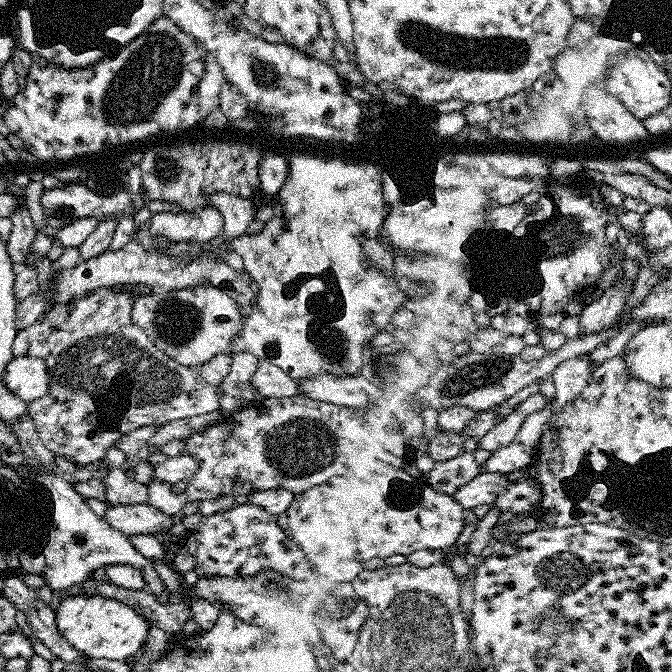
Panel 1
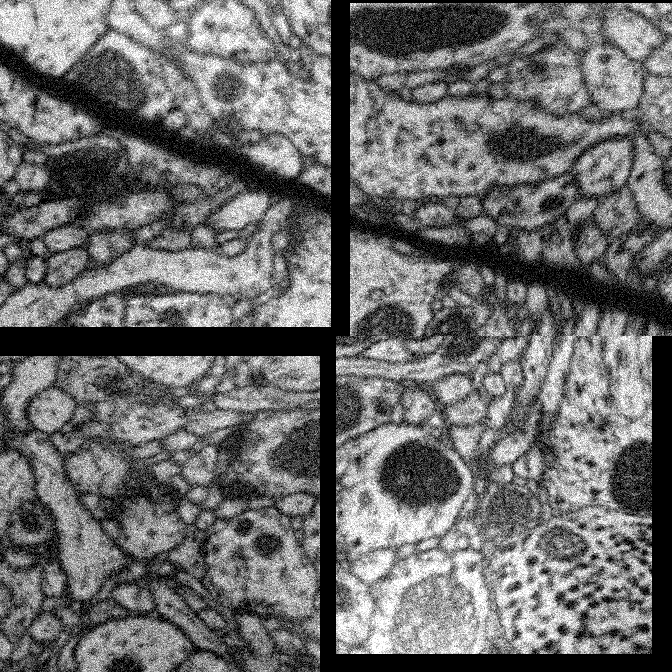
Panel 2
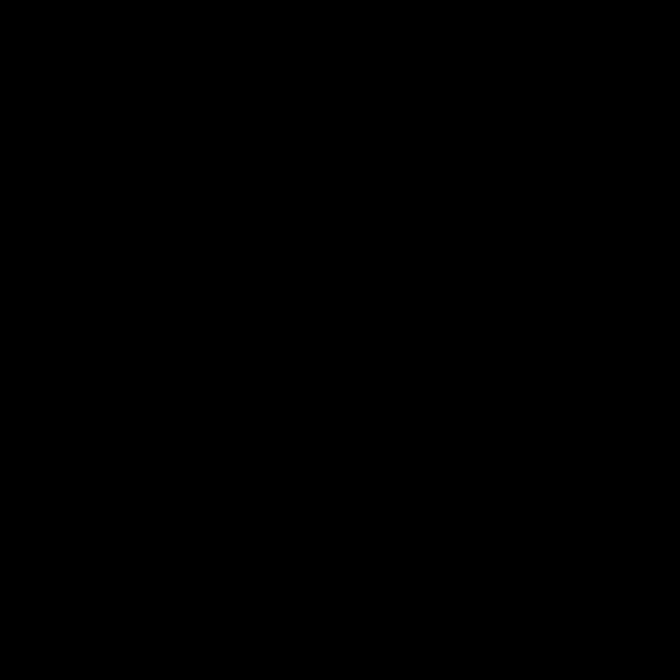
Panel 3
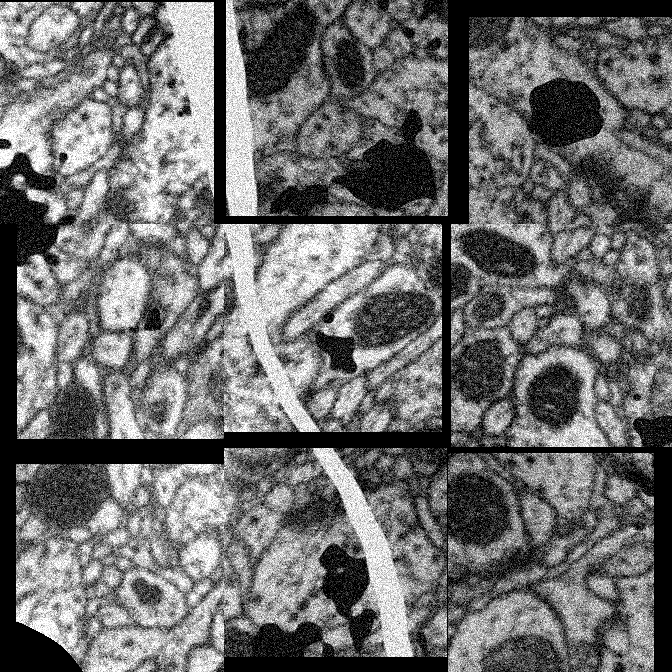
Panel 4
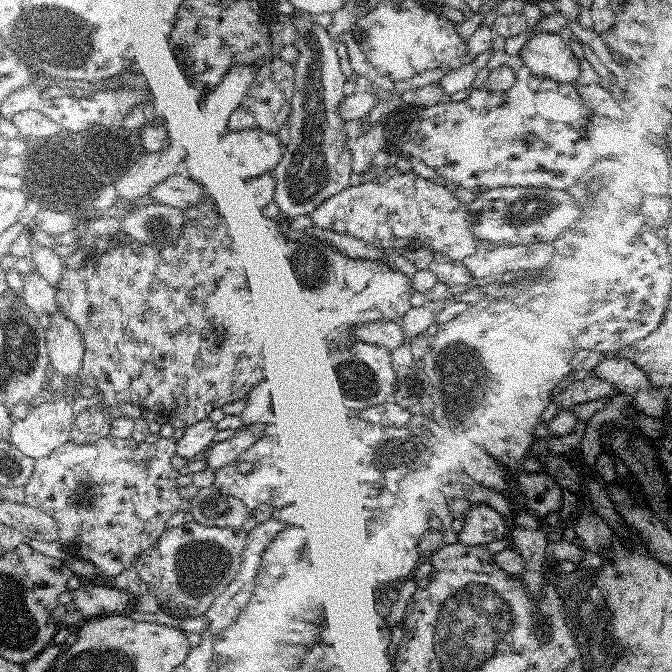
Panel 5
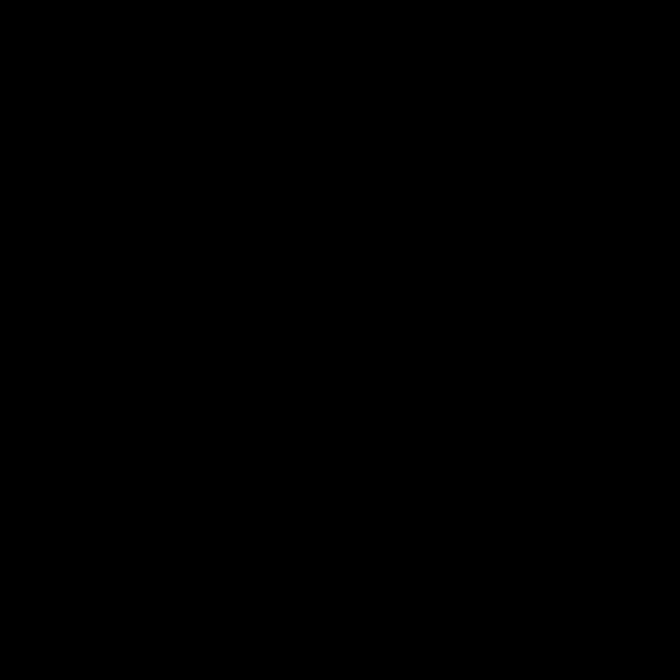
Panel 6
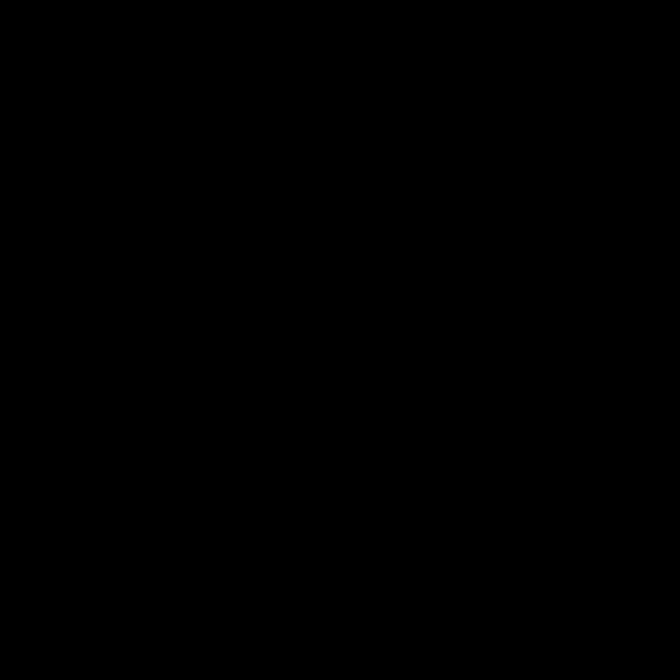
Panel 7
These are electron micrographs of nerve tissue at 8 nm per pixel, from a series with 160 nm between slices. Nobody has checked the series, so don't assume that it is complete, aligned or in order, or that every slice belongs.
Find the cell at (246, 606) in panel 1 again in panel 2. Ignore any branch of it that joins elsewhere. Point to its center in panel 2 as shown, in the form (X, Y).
(345, 601)

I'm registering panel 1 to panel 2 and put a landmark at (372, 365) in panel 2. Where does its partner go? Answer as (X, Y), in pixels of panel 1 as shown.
(363, 414)

